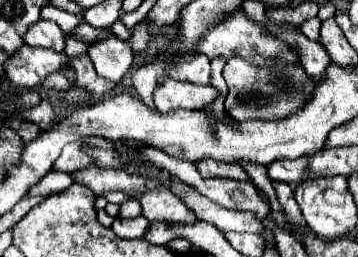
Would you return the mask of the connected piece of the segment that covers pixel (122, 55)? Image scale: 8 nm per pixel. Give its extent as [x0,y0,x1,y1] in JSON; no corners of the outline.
[88,37,134,81]

